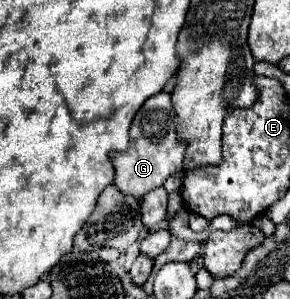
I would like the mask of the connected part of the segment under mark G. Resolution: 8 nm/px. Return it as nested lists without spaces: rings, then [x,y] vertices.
[[[160,91],[158,95],[150,97],[136,113],[132,127],[130,127],[128,151],[126,153],[110,153],[110,161],[116,169],[114,185],[124,195],[142,199],[148,191],[162,187],[168,177],[172,177],[174,173],[180,173],[184,169],[184,155],[186,155],[186,147],[184,147],[184,143],[180,143],[176,139],[170,95]]]

